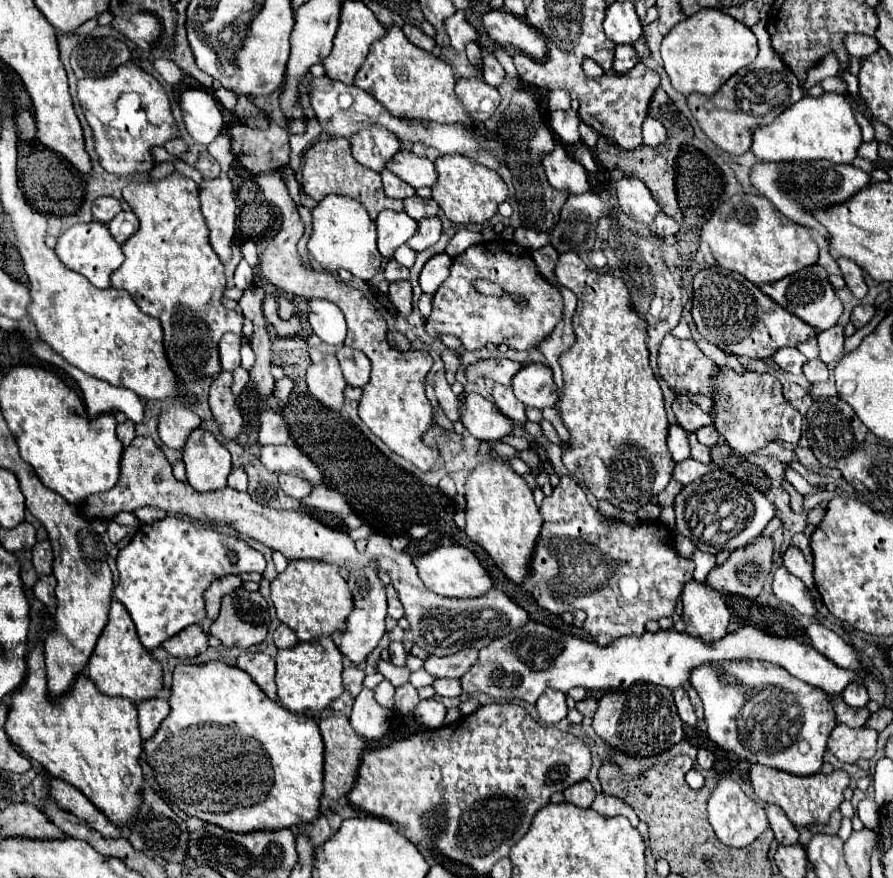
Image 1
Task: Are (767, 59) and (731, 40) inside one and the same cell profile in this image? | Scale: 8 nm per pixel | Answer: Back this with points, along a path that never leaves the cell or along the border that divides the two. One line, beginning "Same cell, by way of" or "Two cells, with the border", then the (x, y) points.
Two cells, with the border (726, 82), (730, 77), (735, 76), (740, 69), (751, 65), (752, 61), (755, 61), (758, 56), (757, 37), (752, 28)

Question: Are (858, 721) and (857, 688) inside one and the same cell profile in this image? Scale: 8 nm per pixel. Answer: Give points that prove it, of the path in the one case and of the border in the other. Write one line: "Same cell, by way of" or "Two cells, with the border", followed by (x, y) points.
Two cells, with the border (840, 696), (840, 699), (843, 699), (850, 707), (862, 708), (866, 706)

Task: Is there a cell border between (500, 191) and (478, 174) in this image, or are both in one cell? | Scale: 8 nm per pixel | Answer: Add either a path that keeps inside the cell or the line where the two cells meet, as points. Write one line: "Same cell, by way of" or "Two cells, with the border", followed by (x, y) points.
Same cell, by way of (489, 180)

